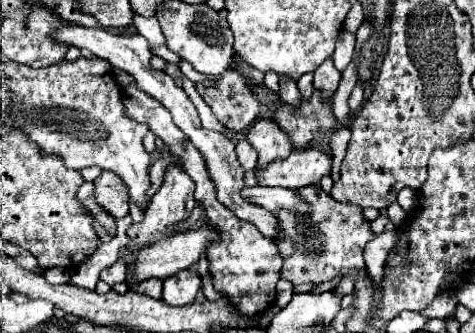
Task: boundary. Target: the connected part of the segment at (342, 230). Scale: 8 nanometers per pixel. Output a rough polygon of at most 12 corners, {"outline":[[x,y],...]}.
{"outline":[[299,189],[277,213],[281,277],[323,283],[365,265],[375,237],[357,205]]}

